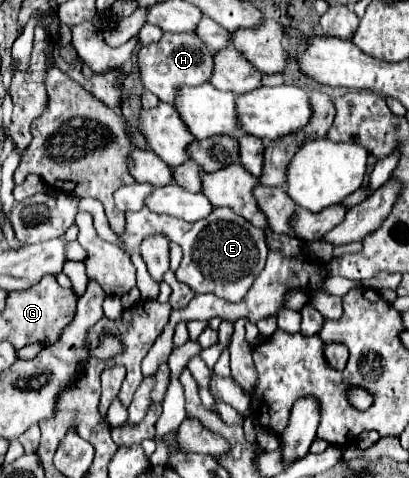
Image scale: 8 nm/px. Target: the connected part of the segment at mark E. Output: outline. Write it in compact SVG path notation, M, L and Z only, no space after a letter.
M220 207L210 213L210 217L200 219L196 223L186 223L182 219L174 219L168 215L158 215L148 209L126 213L126 231L122 241L126 251L132 253L142 245L144 237L164 235L168 241L178 243L184 251L184 263L180 271L176 271L176 279L190 285L196 293L212 293L230 303L242 301L250 291L250 285L260 275L268 255L266 235L248 223L244 217L236 215L232 209Z

